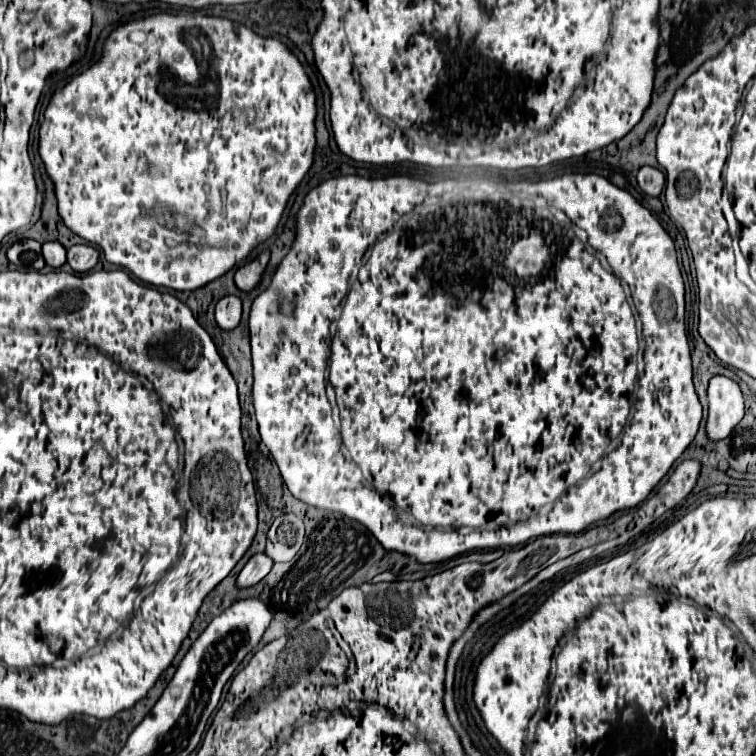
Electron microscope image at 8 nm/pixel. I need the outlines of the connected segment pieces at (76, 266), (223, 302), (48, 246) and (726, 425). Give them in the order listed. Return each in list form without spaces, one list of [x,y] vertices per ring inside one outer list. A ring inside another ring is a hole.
[[[74,245],[68,249],[68,265],[76,273],[86,273],[98,263],[98,249],[92,245]]]
[[[226,295],[218,301],[215,307],[214,317],[216,323],[222,329],[234,329],[240,323],[242,317],[242,303],[236,295]]]
[[[44,243],[42,245],[42,255],[46,265],[50,267],[62,267],[66,263],[66,249],[60,243]]]
[[[714,375],[708,385],[708,437],[714,441],[728,437],[742,417],[744,397],[740,385],[726,375]]]

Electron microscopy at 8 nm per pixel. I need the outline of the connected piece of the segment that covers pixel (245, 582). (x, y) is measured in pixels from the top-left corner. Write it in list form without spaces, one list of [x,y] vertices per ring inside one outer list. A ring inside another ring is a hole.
[[[258,553],[254,557],[250,557],[250,561],[244,565],[244,569],[240,571],[238,579],[236,579],[236,587],[238,589],[246,589],[252,587],[256,583],[260,583],[272,569],[272,559],[264,553]]]

